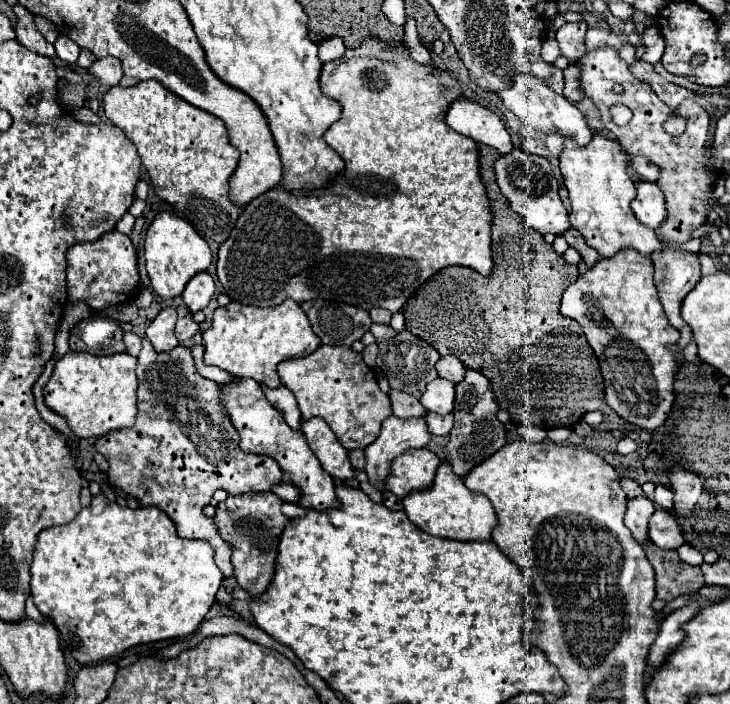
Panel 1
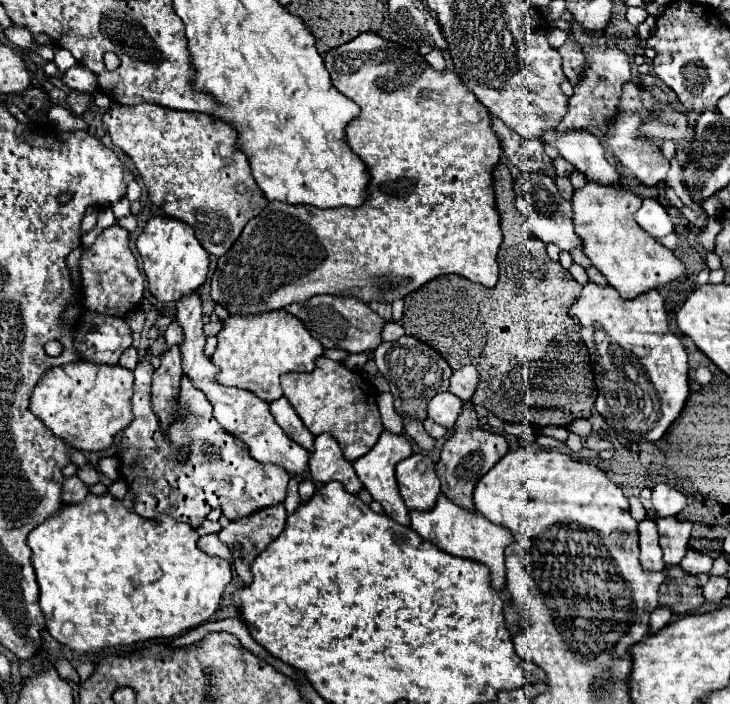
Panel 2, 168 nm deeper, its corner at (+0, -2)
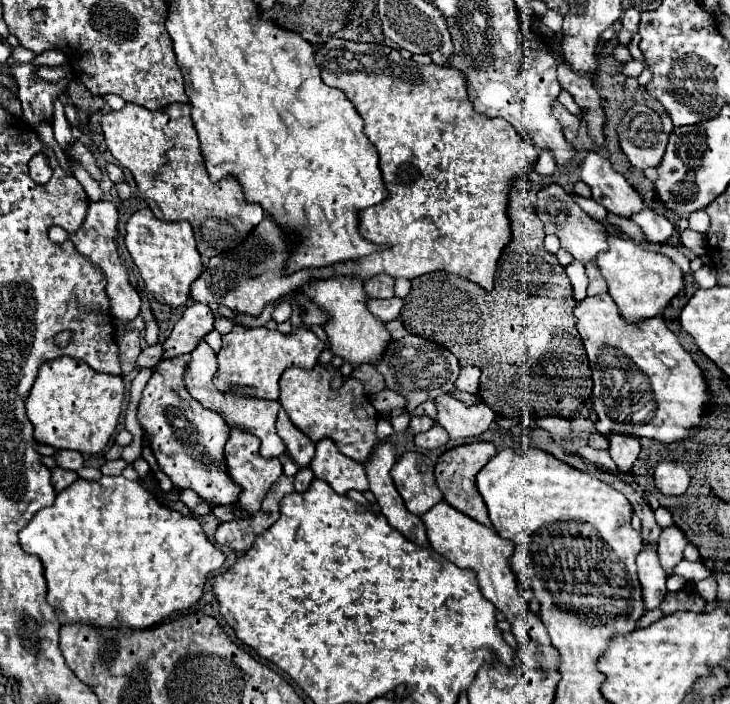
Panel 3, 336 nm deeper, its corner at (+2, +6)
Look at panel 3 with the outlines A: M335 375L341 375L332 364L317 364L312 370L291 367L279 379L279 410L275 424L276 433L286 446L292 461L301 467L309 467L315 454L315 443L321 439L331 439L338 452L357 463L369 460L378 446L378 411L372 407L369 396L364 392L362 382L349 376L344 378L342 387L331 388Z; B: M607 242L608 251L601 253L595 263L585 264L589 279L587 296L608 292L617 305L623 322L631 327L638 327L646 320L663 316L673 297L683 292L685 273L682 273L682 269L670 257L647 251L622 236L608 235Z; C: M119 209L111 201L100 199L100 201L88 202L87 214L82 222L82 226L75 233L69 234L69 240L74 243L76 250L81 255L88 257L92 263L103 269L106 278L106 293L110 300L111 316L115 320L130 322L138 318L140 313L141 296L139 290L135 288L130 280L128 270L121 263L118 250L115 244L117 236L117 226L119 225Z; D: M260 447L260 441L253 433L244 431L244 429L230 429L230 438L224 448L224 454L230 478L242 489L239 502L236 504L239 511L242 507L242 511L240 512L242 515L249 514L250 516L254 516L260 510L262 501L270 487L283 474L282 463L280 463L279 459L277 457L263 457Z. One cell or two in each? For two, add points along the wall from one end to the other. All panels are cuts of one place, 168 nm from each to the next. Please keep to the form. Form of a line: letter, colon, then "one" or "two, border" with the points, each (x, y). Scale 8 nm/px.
A: two, border (280, 407), (288, 419), (314, 443)
B: two, border (595, 263), (606, 281), (607, 291)
C: one
D: one

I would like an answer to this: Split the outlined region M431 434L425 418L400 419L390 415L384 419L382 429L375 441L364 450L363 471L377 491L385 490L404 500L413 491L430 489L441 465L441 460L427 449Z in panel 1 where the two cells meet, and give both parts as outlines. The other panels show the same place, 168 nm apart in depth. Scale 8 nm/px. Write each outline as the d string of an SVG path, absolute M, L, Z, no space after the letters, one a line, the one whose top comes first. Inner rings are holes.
M392 414L384 419L378 437L363 449L365 458L363 471L368 477L368 482L383 493L393 460L405 451L427 446L430 440L431 434L425 418L400 419Z
M426 446L405 451L393 460L385 490L404 500L413 491L430 489L440 465L440 458Z

